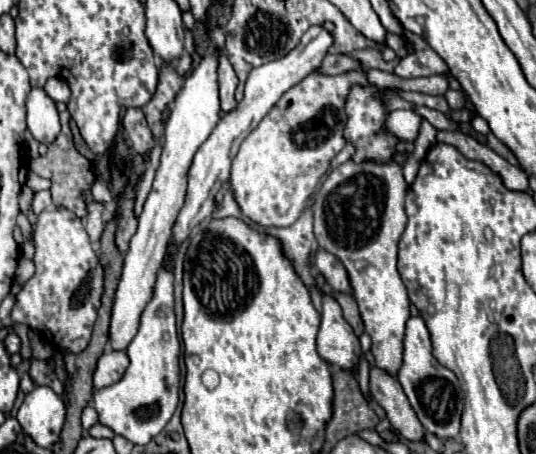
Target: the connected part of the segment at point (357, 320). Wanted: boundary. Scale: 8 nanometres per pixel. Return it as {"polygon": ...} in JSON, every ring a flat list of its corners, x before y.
{"polygon":[[336,292,336,302,342,306,342,312,344,312,344,318,346,322,352,326,352,330,360,336,364,332,364,324,362,324,362,318,360,318,360,312,358,312,358,306,354,302,354,298,350,294,342,294,342,292]]}

